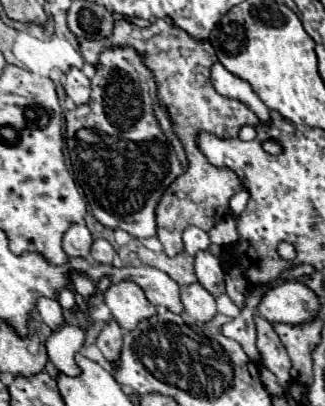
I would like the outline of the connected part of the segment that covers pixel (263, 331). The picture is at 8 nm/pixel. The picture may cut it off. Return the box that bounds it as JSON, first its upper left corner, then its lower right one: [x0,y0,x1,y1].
[255,315,291,389]

